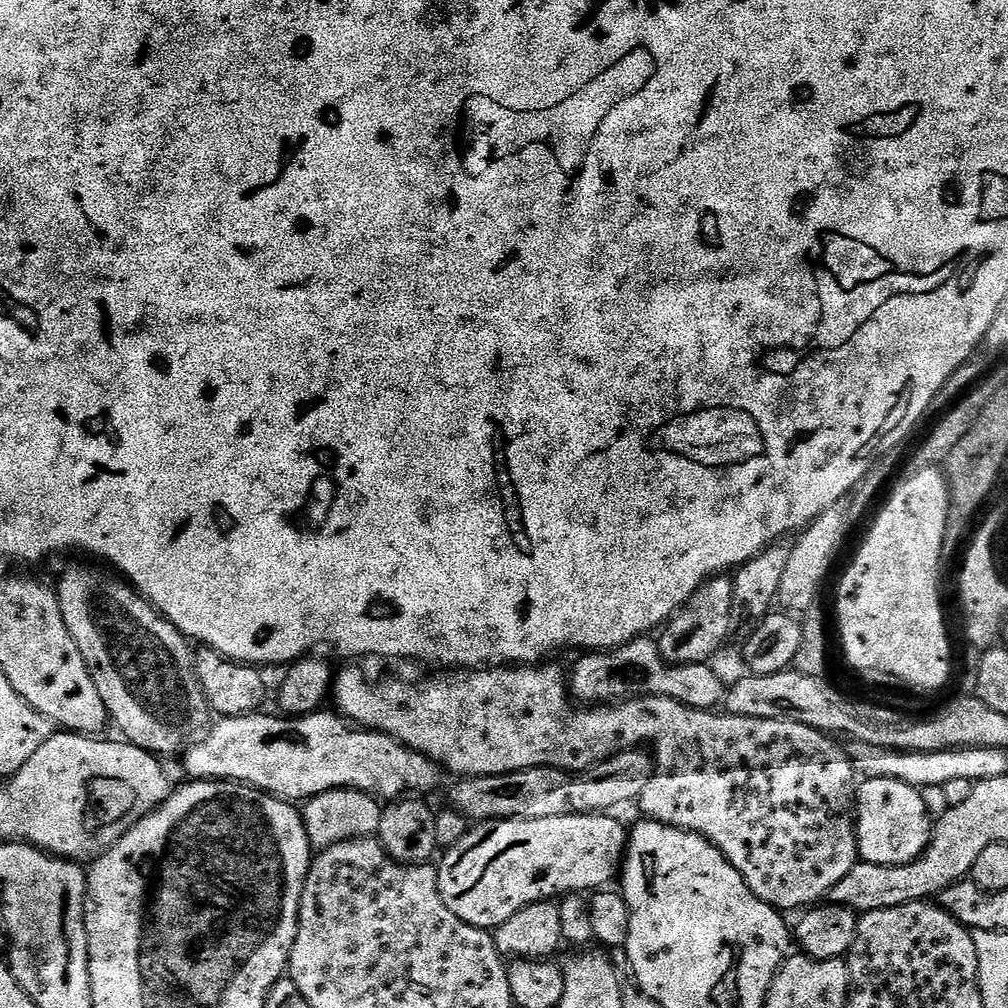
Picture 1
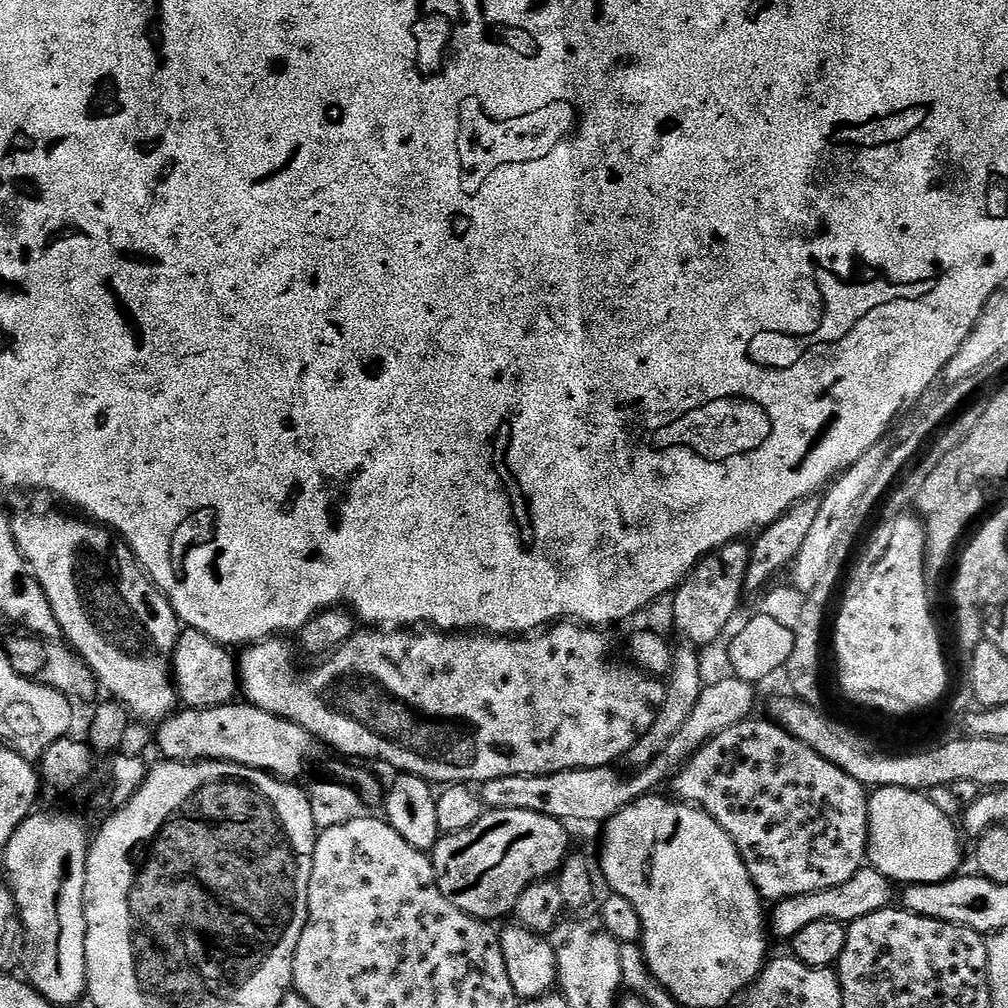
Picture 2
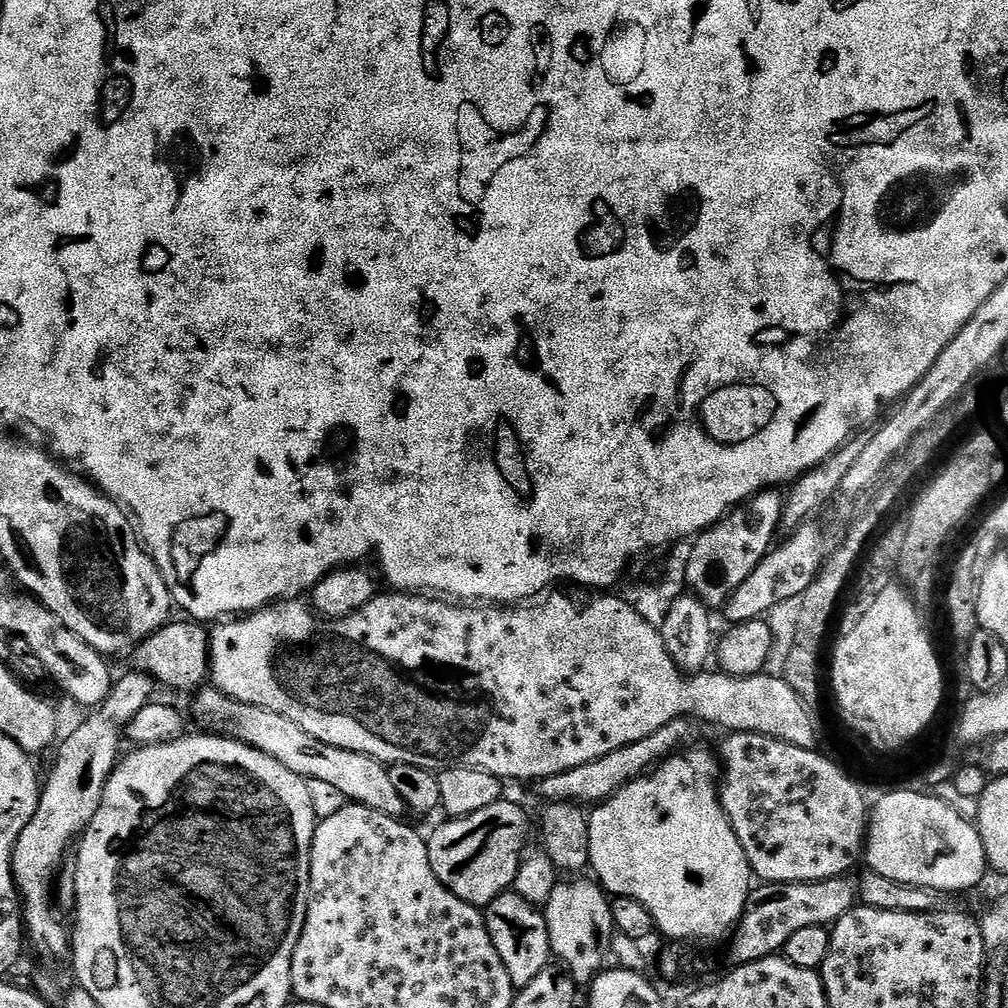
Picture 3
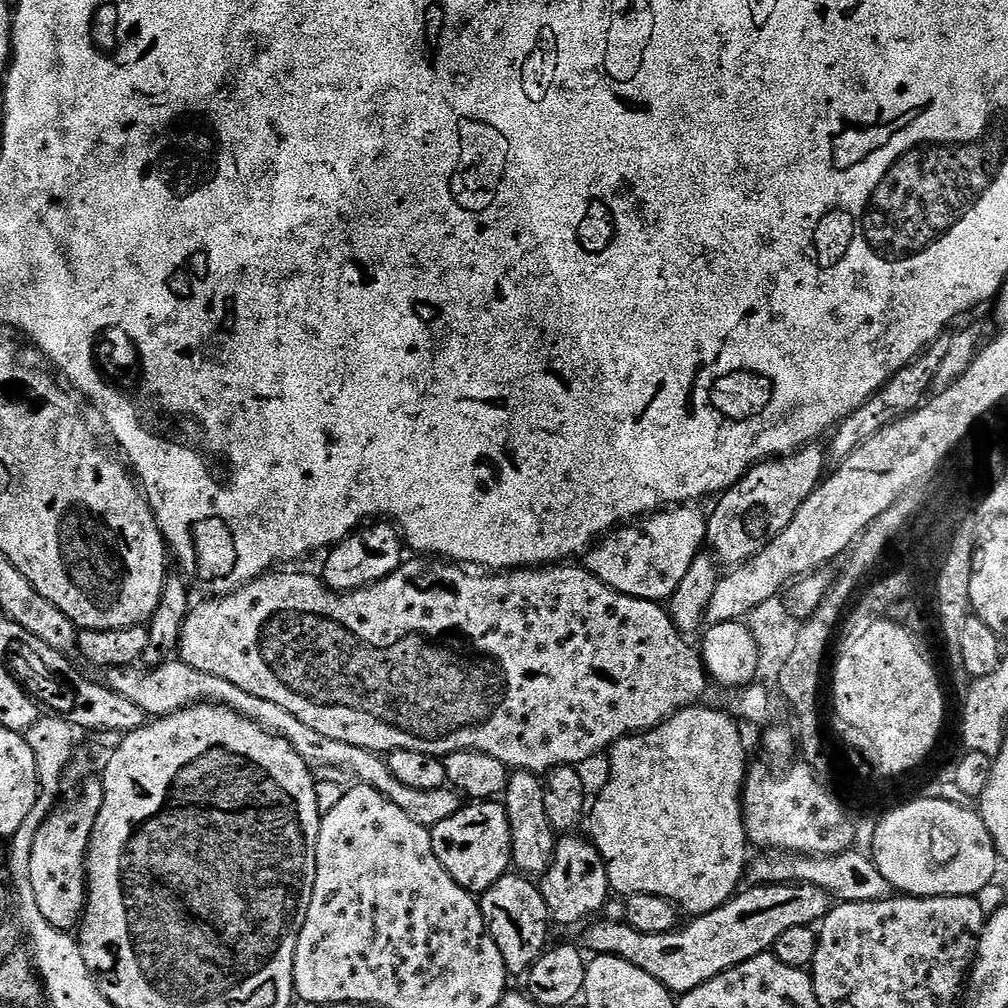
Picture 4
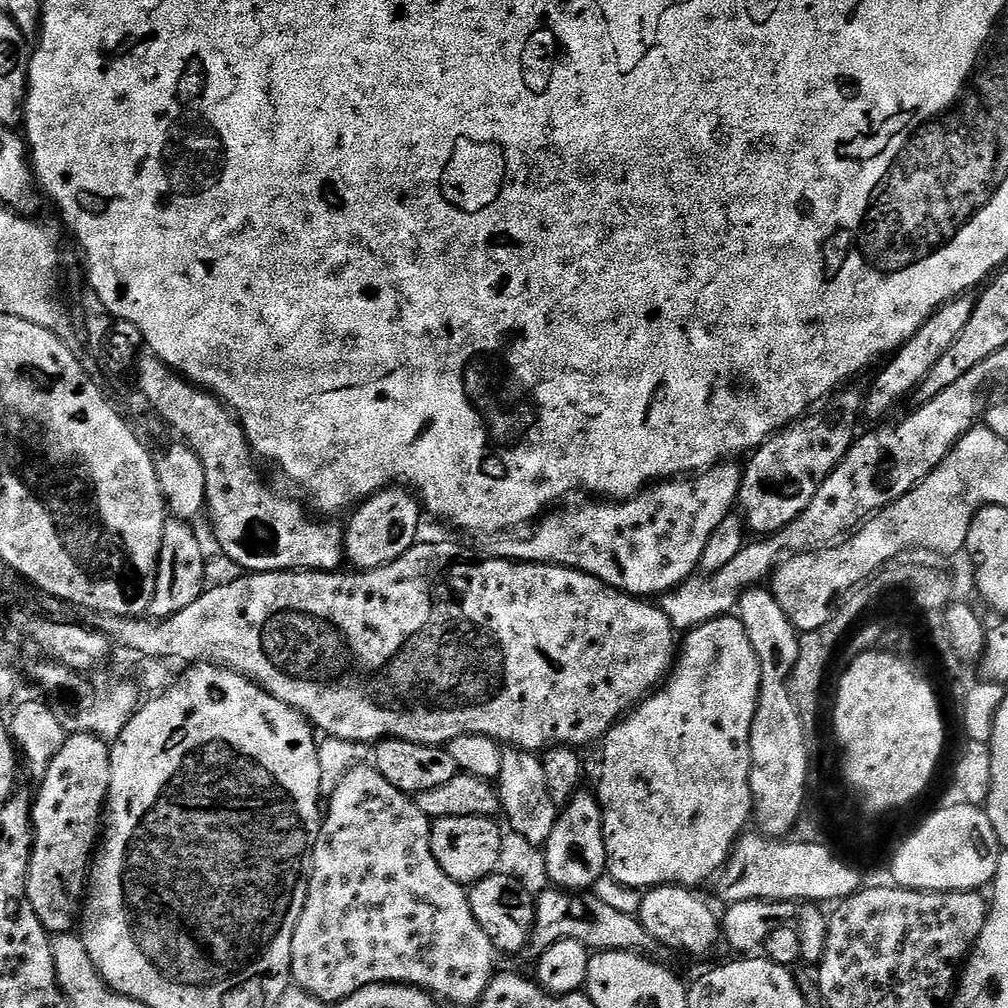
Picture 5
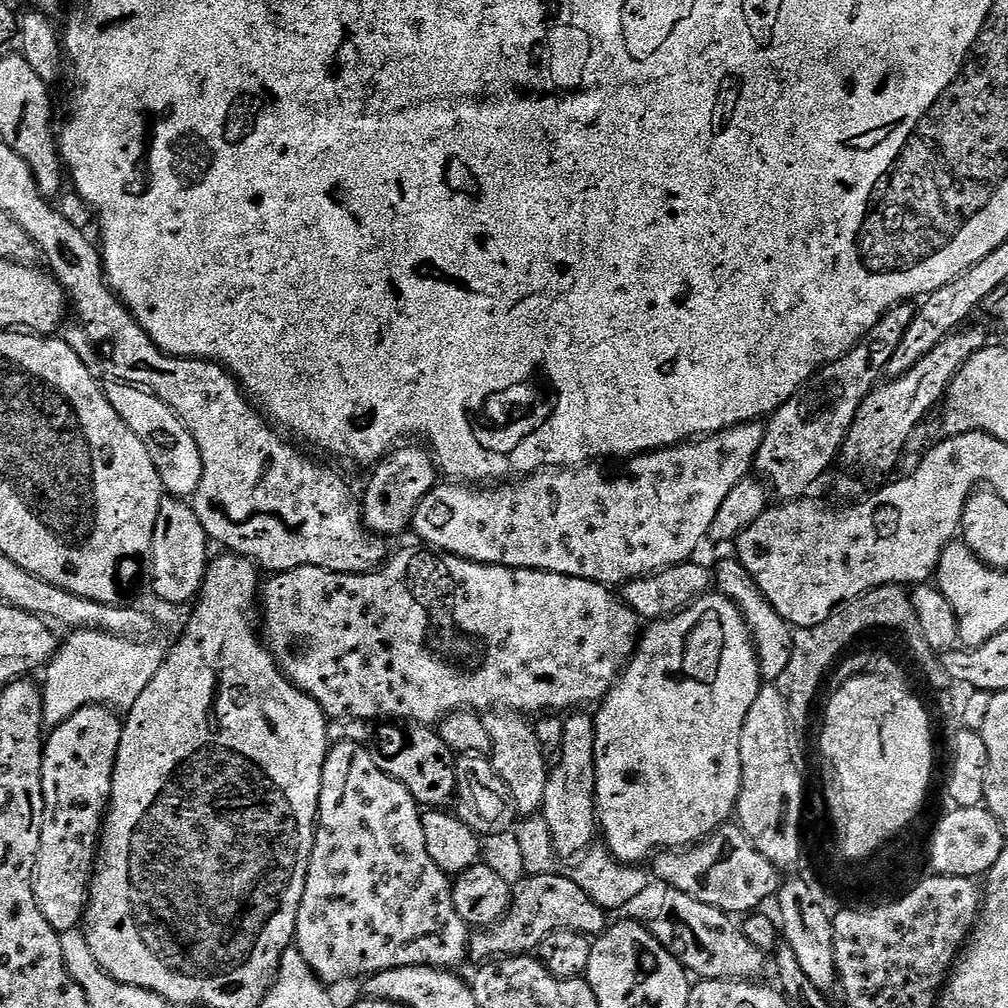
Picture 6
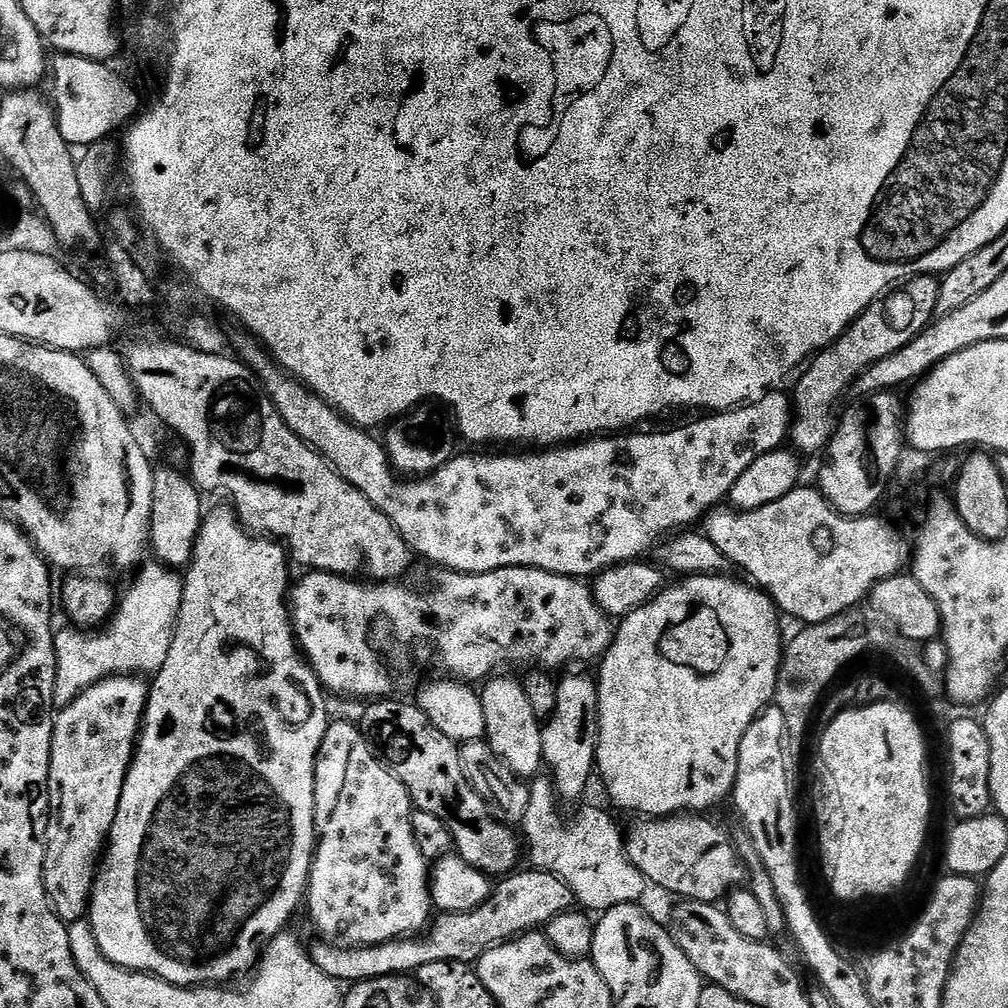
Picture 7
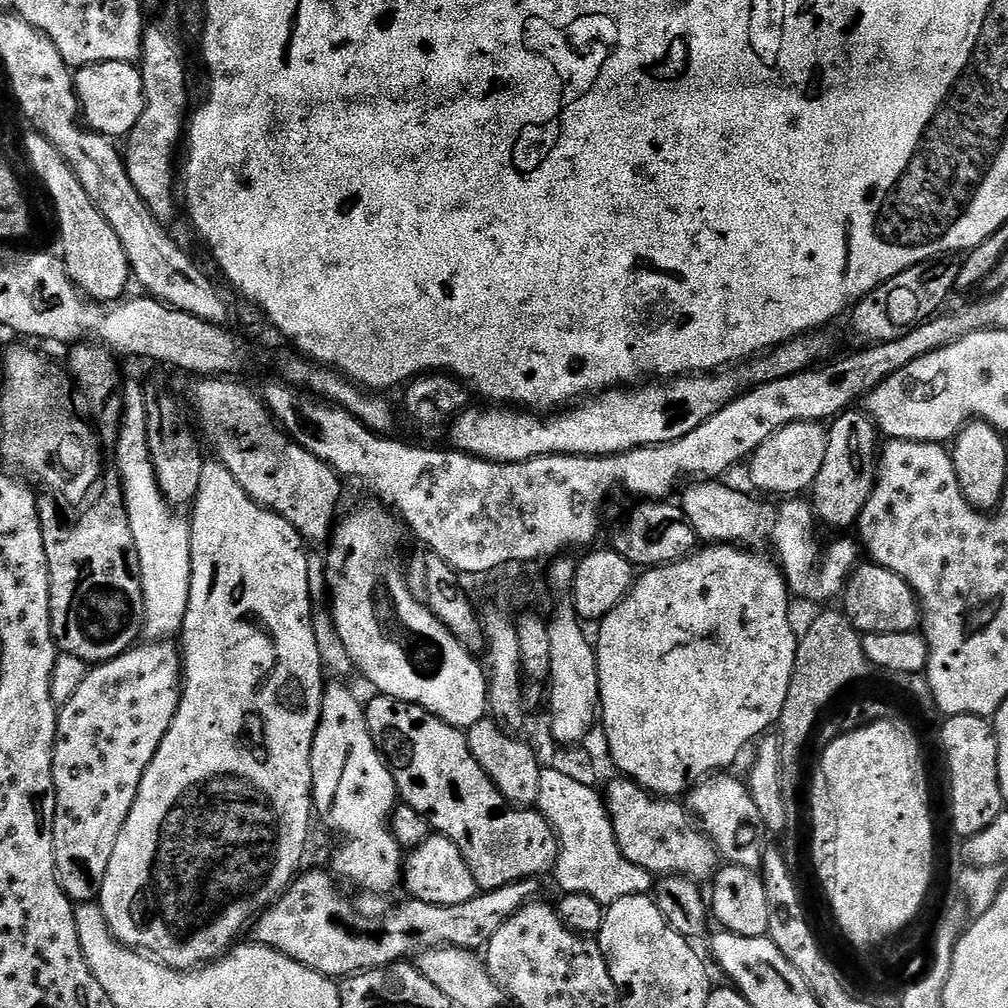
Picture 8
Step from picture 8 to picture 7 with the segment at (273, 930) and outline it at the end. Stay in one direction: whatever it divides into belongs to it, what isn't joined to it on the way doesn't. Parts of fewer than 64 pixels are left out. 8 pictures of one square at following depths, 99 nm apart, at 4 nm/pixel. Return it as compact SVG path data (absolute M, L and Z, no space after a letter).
M527 870L528 872L513 871L503 877L493 887L488 900L482 906L478 906L472 912L446 912L437 915L431 921L430 927L423 933L422 938L401 938L391 940L385 944L373 944L371 946L341 946L336 942L319 942L311 945L312 961L330 979L337 982L359 982L362 980L373 980L379 976L403 976L414 974L422 966L430 962L462 962L463 964L475 965L486 950L495 948L497 944L503 944L505 940L515 940L517 936L523 936L525 932L543 929L551 920L558 918L558 914L569 911L573 907L574 897L570 886L562 882L549 872L539 870Z

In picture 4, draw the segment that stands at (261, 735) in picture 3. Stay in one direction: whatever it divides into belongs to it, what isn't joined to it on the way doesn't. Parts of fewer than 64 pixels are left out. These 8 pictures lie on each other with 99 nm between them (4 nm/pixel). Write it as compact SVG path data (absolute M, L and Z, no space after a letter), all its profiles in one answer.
M169 658L164 664L156 668L143 668L140 666L129 666L127 668L114 668L107 673L107 687L111 688L123 698L128 698L143 710L145 717L159 718L169 716L175 712L180 712L183 708L191 708L193 704L222 704L232 712L244 716L247 720L253 720L259 728L265 728L274 736L280 736L286 742L290 742L290 746L294 746L294 750L299 756L310 766L317 769L324 767L334 767L347 774L353 781L370 786L374 790L378 790L390 802L394 802L394 806L398 806L398 810L406 810L406 814L410 814L410 818L414 818L414 822L418 822L422 826L426 826L430 830L436 827L438 822L446 822L446 818L454 818L454 814L458 814L462 807L462 797L455 788L451 786L433 786L430 790L418 790L406 786L402 782L398 782L398 778L394 778L394 774L390 774L387 759L381 758L377 753L359 748L358 746L350 746L346 742L334 742L334 738L326 738L322 734L318 734L314 730L310 730L310 726L306 726L306 722L298 722L298 718L294 718L294 714L290 714L286 710L282 710L282 706L278 706L274 702L266 702L266 698L254 698L254 694L246 694L246 690L241 690L239 686L234 686L234 682L226 682L226 678L214 678L214 674L206 674L202 670L194 670L194 666L185 664L179 658Z

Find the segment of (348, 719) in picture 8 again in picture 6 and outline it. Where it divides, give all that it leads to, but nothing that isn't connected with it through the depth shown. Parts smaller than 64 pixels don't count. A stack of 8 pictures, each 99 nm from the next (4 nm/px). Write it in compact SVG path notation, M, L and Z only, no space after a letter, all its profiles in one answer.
M344 740L341 744L333 743L328 749L328 757L322 770L320 783L320 811L316 826L316 841L312 847L312 857L308 863L306 874L306 890L302 890L302 902L298 906L298 922L296 923L296 939L294 946L306 958L310 970L325 986L333 986L339 980L356 980L373 976L376 972L394 970L404 966L424 966L426 968L443 968L445 970L459 969L460 963L468 960L468 941L470 939L470 926L458 918L458 910L454 910L452 901L452 880L449 873L444 872L430 858L426 850L426 834L422 834L421 805L390 774L378 770L378 762L368 753L363 743L354 744Z

